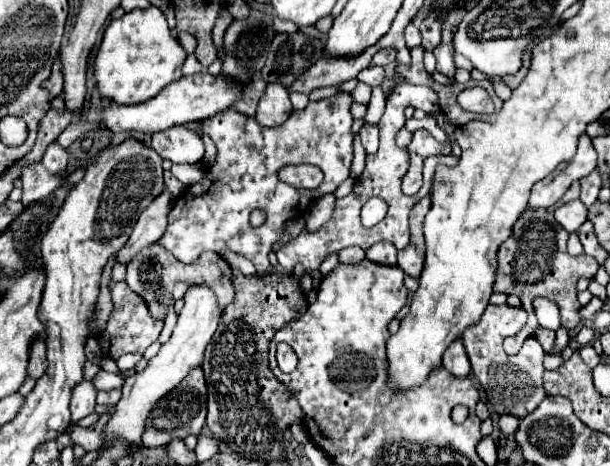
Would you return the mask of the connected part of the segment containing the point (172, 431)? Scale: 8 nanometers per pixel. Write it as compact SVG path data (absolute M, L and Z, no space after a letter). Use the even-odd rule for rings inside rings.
M195 366L195 370L191 370L191 374L187 374L187 378L183 378L183 382L171 394L167 394L167 398L163 398L159 406L155 406L155 410L151 410L151 418L141 442L143 446L165 446L173 438L183 440L189 434L197 436L205 426L205 416L207 416L207 386L205 386L201 366Z

